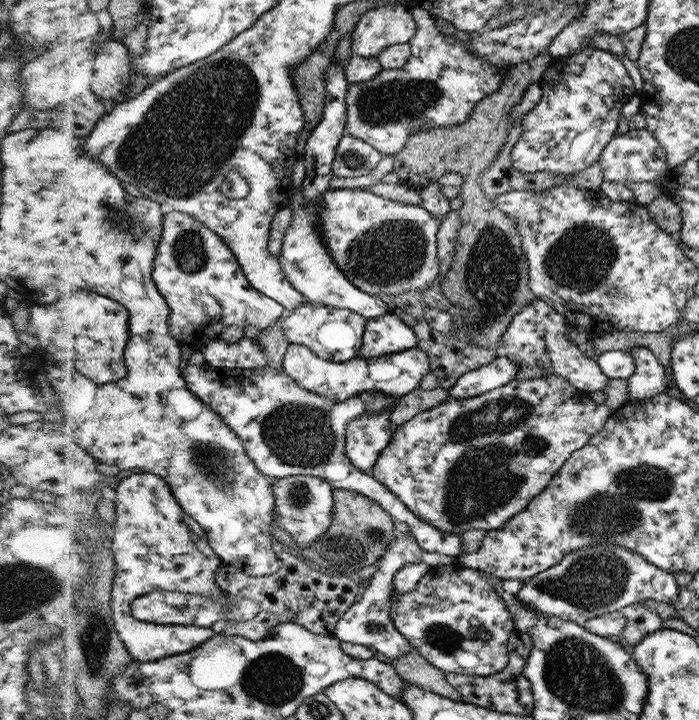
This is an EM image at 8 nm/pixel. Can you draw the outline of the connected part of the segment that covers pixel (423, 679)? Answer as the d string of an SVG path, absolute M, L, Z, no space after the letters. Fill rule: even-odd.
M411 647L408 654L394 659L391 665L403 680L452 700L461 701L461 694L448 684L445 673L432 666L415 648Z

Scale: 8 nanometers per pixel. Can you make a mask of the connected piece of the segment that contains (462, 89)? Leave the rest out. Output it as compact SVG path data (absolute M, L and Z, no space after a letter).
M411 6L415 16L416 28L414 38L408 44L411 57L403 68L387 71L383 69L374 79L363 83L351 83L347 92L347 131L346 134L367 141L382 154L396 154L407 144L412 134L430 130L432 127L450 127L460 125L470 118L472 111L482 99L499 90L503 78L510 66L492 65L468 49L466 43L452 35L440 33L432 14L426 9Z

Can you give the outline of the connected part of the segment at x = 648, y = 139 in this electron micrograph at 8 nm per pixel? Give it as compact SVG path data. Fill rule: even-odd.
M632 129L622 136L615 136L603 150L599 162L602 181L622 183L626 186L630 183L660 179L670 169L667 153L661 147L659 140L652 135L652 132L645 129Z

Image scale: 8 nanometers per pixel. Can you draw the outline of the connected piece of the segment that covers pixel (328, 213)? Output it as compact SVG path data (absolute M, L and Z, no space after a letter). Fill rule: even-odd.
M328 189L321 200L321 211L319 212L319 231L323 236L323 241L327 244L327 249L331 252L331 257L336 261L336 265L340 266L340 270L343 271L344 276L351 280L352 284L356 285L356 288L363 289L364 292L370 293L372 296L378 296L378 294L395 294L398 296L405 290L424 290L431 286L435 280L438 280L441 268L438 257L438 234L439 228L442 227L441 220L438 220L435 216L432 216L428 209L422 208L420 205L410 205L402 202L392 201L377 196L376 194L365 191L362 189Z

